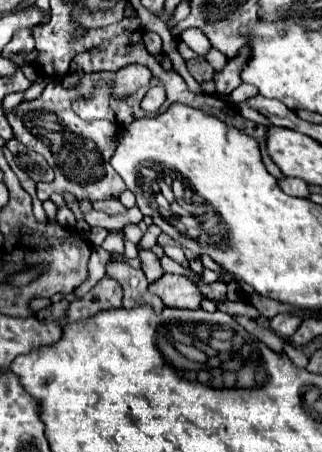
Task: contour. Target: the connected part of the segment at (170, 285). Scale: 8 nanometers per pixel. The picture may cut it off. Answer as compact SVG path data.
M164 274L158 282L150 284L148 290L156 294L164 302L166 308L182 308L182 310L200 308L202 296L196 290L196 286L184 276Z

